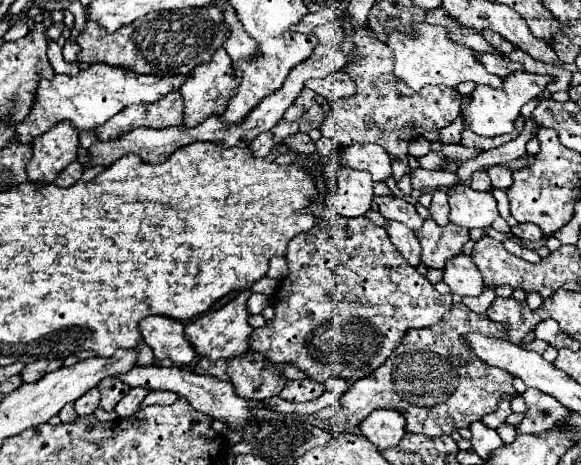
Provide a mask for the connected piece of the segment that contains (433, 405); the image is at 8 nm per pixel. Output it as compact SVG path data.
M464 303L452 305L444 319L432 327L410 329L402 341L402 347L408 353L406 359L386 361L376 369L376 373L356 381L356 385L350 385L342 395L336 415L330 419L334 433L358 425L374 409L396 409L406 417L408 433L420 433L426 437L452 435L496 411L500 399L516 399L518 393L512 385L514 377L504 369L478 361L474 351L468 349L466 335L474 332L508 339L506 323L496 323L485 314L472 313Z

